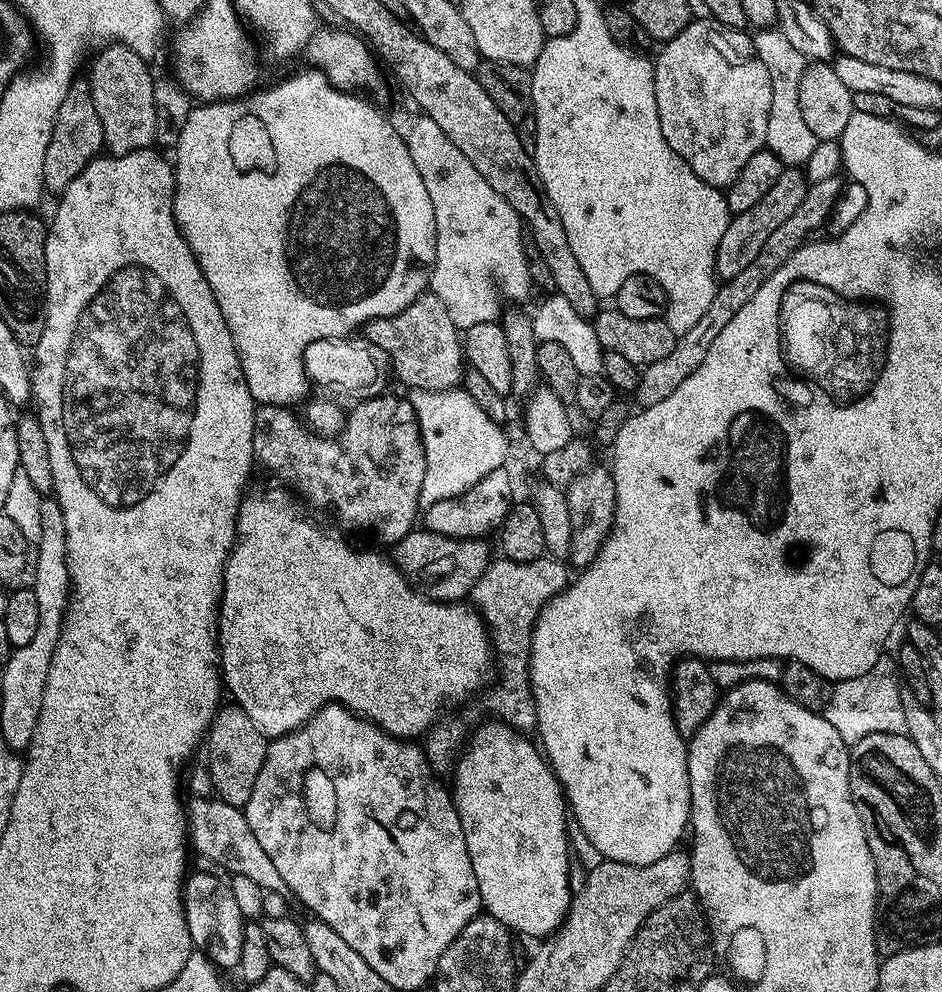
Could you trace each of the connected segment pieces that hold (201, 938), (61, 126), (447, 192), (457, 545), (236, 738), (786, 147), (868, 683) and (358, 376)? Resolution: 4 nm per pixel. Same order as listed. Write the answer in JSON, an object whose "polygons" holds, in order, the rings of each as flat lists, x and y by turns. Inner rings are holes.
{"polygons":[[[196,872,184,882,184,913,186,926,195,951,203,952,213,965,219,969,235,969,242,958,242,934,245,919,242,910,234,903,234,894,230,894,227,883,208,872]],[[73,79,66,98,62,98,62,106,58,106,54,134,50,134,50,146,46,146,46,162,42,166,45,189,53,194,64,192,66,186,70,186,70,182,82,174,85,166,101,155,103,148,102,118,98,118,98,110,94,110,87,79]],[[423,114,417,117,408,132,406,128,406,139,410,158,414,158,434,206,436,260,430,273,430,291,442,298,442,306,458,329,478,326,478,322,497,322,502,316,500,288,512,300,526,299,532,288,524,253,526,229,514,206,470,166,470,158,446,138,438,122]],[[413,530,394,545,394,563,427,595,445,602,460,602,471,593,474,582,478,582,489,566,488,542,484,538,459,540,437,532]],[[234,702,225,703,217,711,206,733,206,748,208,744,207,779,219,800,243,810,246,802,250,802,250,793,254,790,258,770,262,770,269,743,269,737,264,736,262,730,254,726,254,722,250,722,246,710,242,710]],[[776,26,759,29,752,36,752,45,758,58,762,58,762,66,766,66,766,71,770,74,770,118,766,130,767,151,772,152,786,166,804,166,810,154,814,153,817,143,815,134,810,131,810,126,806,126,806,121,802,118,802,106,798,106,798,85,802,83,806,58,798,54,798,49,790,46,790,42,786,42,786,34,782,34]],[[891,655,881,656,866,674,858,678,841,680,833,687,830,702,825,706,822,715,828,719,830,726,838,730,838,738,846,745,858,743,870,734,906,733,906,710,902,706,902,676,898,664]],[[327,336,321,340,310,342,304,351,304,369,308,371,308,379,320,388,329,388,340,396,365,397,377,391,376,388,387,376,390,376,388,355,378,346,374,346,363,338,348,336]]]}

